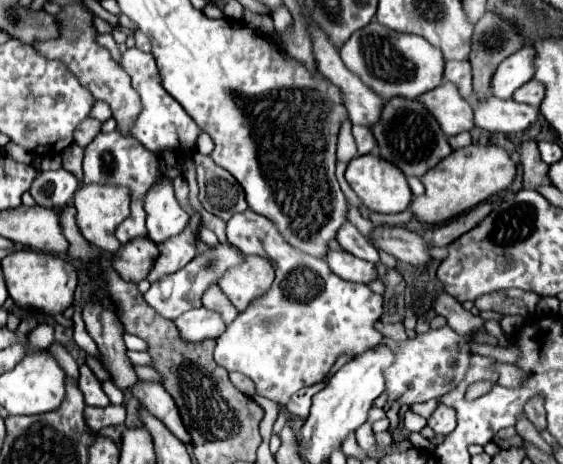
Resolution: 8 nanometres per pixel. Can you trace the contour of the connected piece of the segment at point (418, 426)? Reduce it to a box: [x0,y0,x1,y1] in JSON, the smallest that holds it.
[405,410,425,432]

